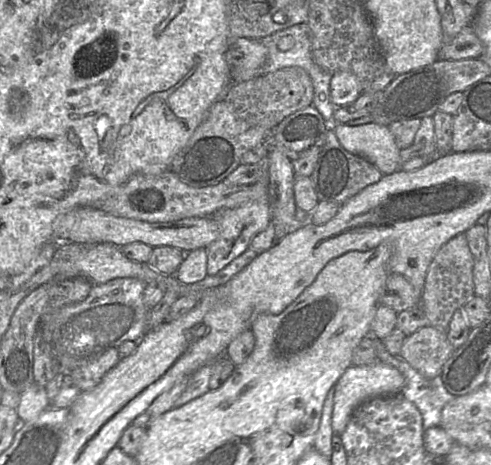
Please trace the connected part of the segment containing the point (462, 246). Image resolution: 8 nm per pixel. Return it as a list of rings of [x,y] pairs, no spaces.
[[[465,233],[450,239],[436,253],[429,265],[421,298],[421,307],[428,318],[429,326],[447,331],[455,311],[475,295],[473,267],[474,259]]]

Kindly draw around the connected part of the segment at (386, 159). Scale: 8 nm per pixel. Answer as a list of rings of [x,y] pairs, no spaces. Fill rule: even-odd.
[[[369,123],[348,126],[330,125],[345,150],[371,162],[383,175],[395,173],[402,168],[400,149],[387,126]]]

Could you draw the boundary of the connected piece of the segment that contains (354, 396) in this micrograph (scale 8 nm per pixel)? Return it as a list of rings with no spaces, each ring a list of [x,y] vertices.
[[[380,361],[370,365],[353,365],[347,368],[337,381],[334,390],[332,412],[334,434],[341,435],[345,431],[352,413],[360,404],[377,397],[401,394],[404,384],[405,379],[398,369]]]

